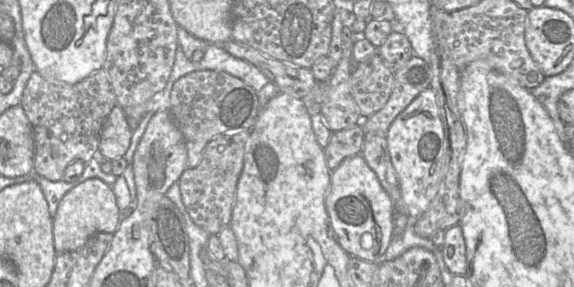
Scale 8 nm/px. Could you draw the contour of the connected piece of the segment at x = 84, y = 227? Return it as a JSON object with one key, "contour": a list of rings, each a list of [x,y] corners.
{"contour":[[[89,178],[69,190],[59,202],[53,217],[53,241],[57,254],[82,247],[97,233],[114,234],[120,223],[120,210],[112,187],[100,178]]]}

